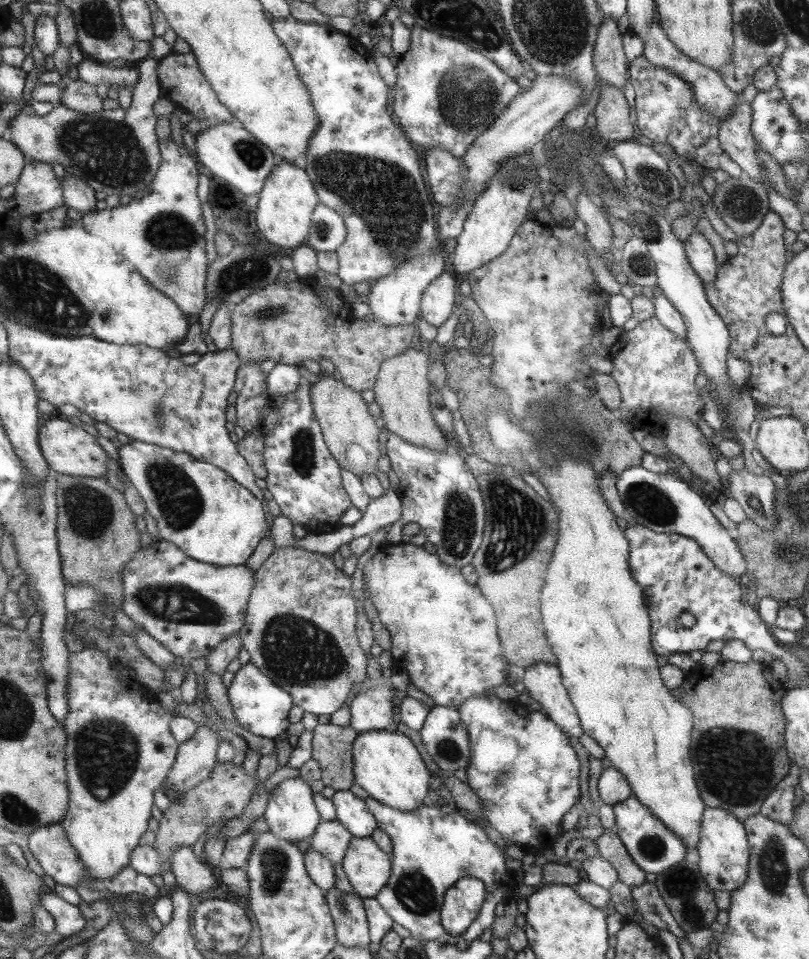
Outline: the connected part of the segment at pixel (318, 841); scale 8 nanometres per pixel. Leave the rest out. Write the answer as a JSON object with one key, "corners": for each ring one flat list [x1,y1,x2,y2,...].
{"corners":[[338,820,320,822,312,835,312,848,316,848,322,856,326,856,333,865,342,863,350,844,352,834]]}

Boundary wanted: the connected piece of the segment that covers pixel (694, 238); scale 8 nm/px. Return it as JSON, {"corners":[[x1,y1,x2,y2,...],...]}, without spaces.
{"corners":[[696,230,683,243,685,245,686,256,689,257,689,263,693,265,694,271,705,283,716,281,716,272,718,272,718,264,716,264,716,256,714,250,710,246,710,242]]}

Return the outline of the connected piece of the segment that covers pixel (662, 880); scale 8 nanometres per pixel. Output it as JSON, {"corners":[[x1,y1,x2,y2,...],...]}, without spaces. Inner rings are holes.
{"corners":[[696,849,688,850,682,864,674,864,668,871,657,874,655,885,672,916,685,932,694,932,712,927,718,910,714,903,714,891,704,880,698,867,699,856]]}

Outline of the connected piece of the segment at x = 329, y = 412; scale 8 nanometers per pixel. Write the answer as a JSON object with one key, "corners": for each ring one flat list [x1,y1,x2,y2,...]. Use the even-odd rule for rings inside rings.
{"corners":[[322,373,321,377,322,380,312,385,312,401,313,411,324,431,325,443,344,470,354,472,359,479,360,476,375,474,374,464,380,456,380,446,376,446,380,428,376,426,374,416,368,412,362,396,346,386,343,380,338,382,332,374]]}

